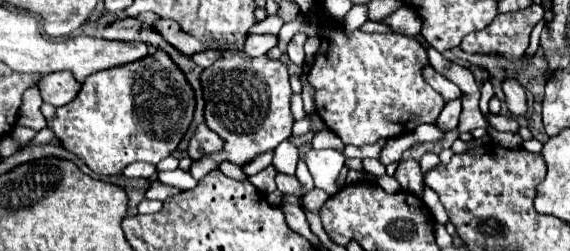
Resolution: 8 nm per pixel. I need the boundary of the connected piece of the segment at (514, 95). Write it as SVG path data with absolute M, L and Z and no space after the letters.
M506 78L502 82L502 90L506 94L508 110L514 116L522 116L526 112L526 90L520 86L520 82L516 78Z

